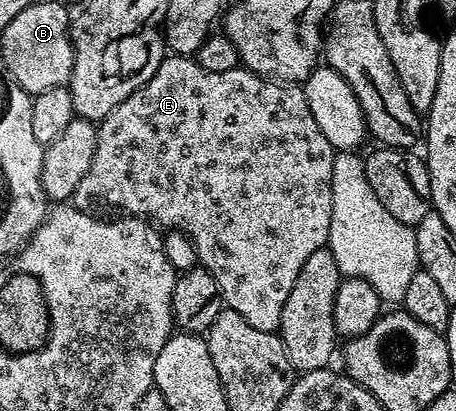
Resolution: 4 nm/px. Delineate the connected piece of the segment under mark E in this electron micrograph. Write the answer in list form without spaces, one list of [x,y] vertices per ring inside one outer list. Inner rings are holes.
[[[164,55],[161,66],[121,106],[113,109],[108,116],[98,121],[97,150],[93,150],[93,162],[89,162],[89,170],[85,170],[85,178],[77,182],[77,190],[73,197],[74,207],[90,209],[90,204],[108,204],[111,208],[120,208],[120,213],[128,216],[142,216],[154,222],[160,229],[175,229],[186,234],[196,248],[198,263],[213,278],[217,278],[219,293],[223,296],[226,307],[237,310],[246,322],[250,320],[276,320],[281,322],[281,310],[285,310],[285,298],[293,290],[293,282],[297,282],[297,274],[301,274],[301,266],[305,266],[305,258],[313,254],[313,250],[321,250],[329,238],[329,226],[333,214],[333,162],[336,149],[321,134],[321,126],[313,119],[309,110],[309,102],[305,102],[302,87],[295,82],[273,80],[258,76],[240,66],[233,70],[205,70],[190,56]]]

